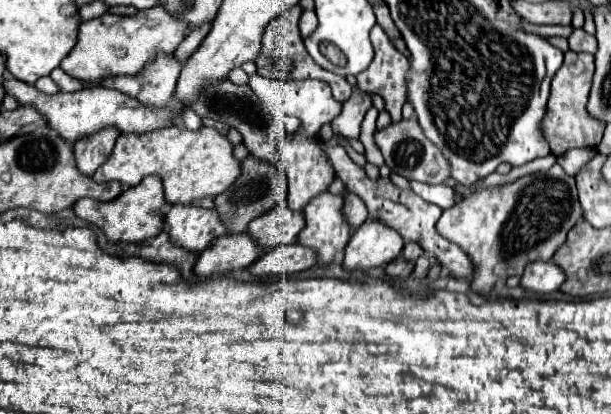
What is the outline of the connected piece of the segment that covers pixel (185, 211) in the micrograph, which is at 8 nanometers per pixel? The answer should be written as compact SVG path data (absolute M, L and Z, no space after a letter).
M173 205L165 215L165 229L173 243L195 253L201 253L213 239L227 233L215 209L195 205Z

